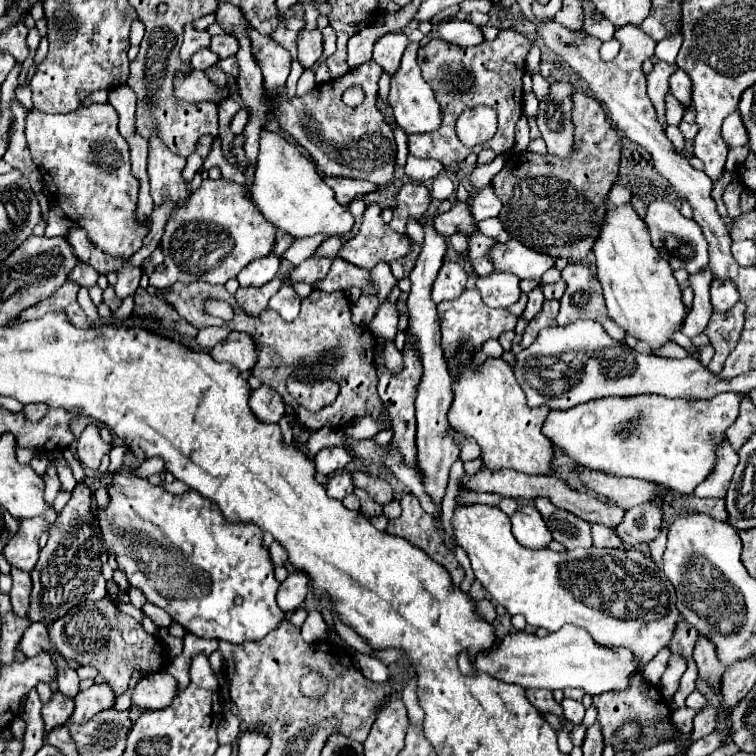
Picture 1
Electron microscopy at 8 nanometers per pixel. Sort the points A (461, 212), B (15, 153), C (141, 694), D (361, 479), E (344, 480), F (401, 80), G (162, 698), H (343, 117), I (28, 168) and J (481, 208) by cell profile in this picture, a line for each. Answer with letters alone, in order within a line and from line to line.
A
B I
C G
D
E
F
H
J

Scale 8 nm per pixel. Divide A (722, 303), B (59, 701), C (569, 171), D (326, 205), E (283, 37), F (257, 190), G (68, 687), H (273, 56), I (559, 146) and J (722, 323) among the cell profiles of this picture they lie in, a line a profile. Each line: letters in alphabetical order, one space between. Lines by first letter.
A
B
C
D F
E
G
H
I
J

